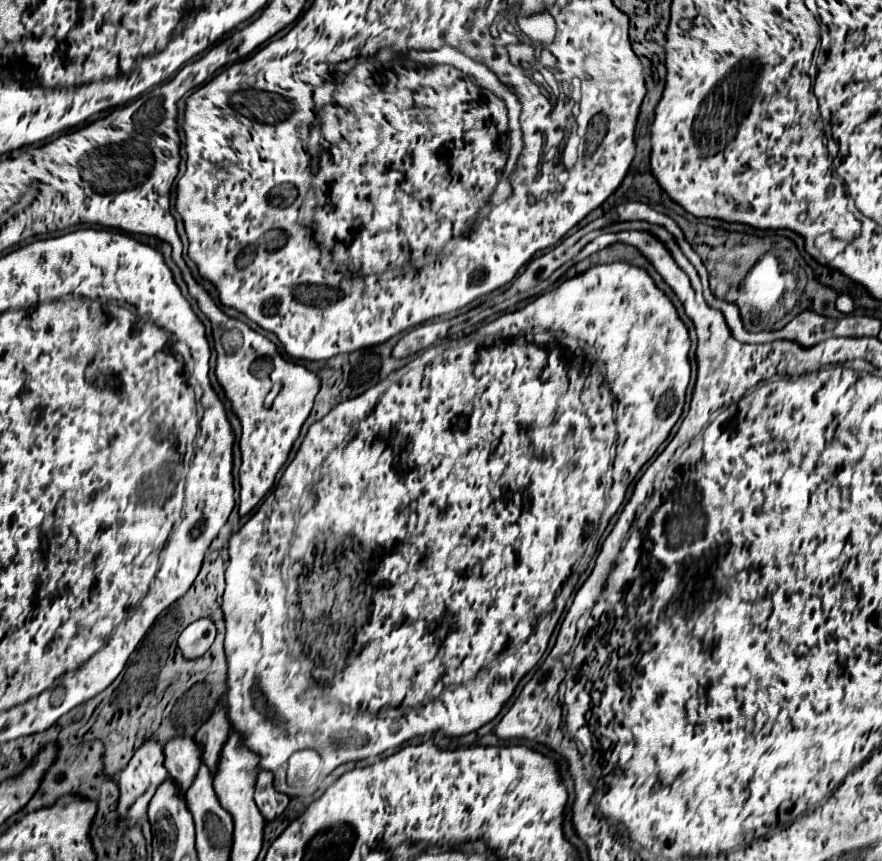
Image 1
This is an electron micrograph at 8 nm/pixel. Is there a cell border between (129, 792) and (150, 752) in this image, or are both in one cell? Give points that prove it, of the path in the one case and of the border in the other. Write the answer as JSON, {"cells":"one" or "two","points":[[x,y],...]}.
{"cells":"one","points":[[136,793]]}

